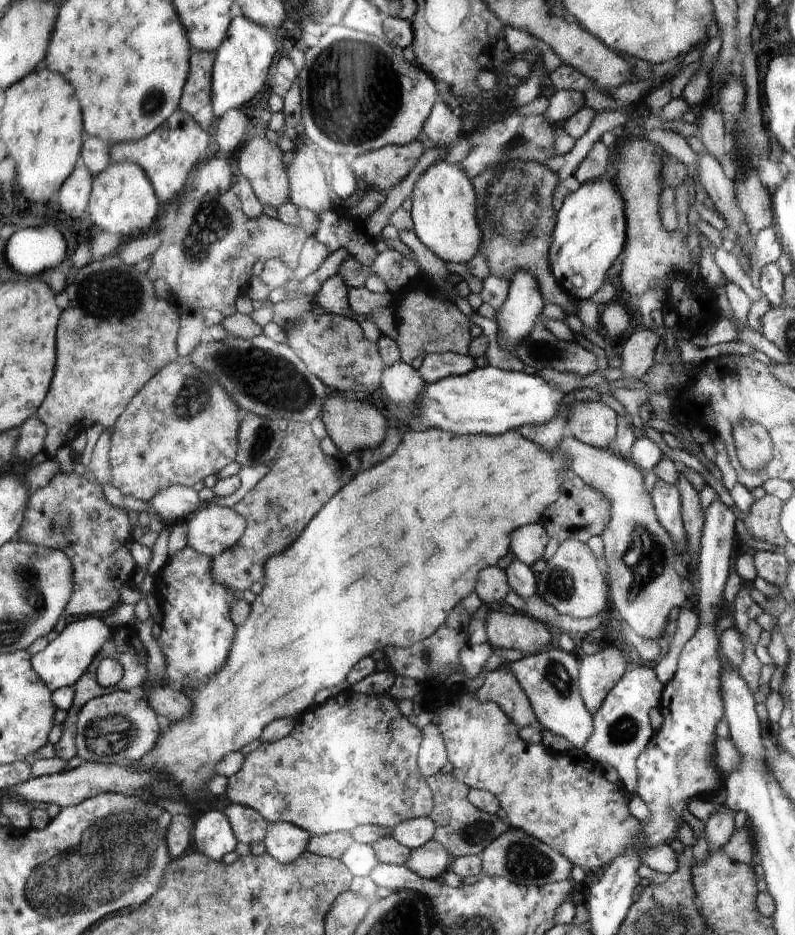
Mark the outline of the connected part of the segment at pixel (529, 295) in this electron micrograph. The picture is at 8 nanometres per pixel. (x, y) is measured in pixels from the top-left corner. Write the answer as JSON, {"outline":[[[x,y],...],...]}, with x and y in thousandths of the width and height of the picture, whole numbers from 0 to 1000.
{"outline":[[[650,289],[642,297],[638,320],[620,340],[628,349],[628,364],[647,376],[650,366],[664,359],[677,344],[686,323],[675,297],[664,290]]]}

